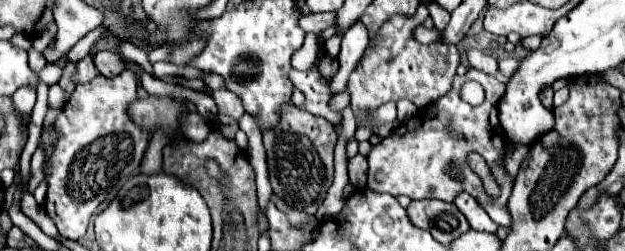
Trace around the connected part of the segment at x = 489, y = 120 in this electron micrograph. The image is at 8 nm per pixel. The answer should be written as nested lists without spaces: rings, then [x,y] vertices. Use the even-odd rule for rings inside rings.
[[[467,68],[465,76],[457,76],[453,80],[451,92],[447,96],[441,96],[433,104],[421,108],[411,120],[399,124],[397,130],[393,130],[391,136],[381,140],[377,146],[371,148],[367,160],[369,160],[369,180],[367,186],[375,192],[387,192],[391,196],[405,194],[411,200],[423,200],[423,198],[437,198],[445,202],[453,202],[459,192],[469,192],[489,214],[489,218],[499,224],[509,228],[511,226],[511,216],[507,210],[507,198],[513,188],[513,178],[507,174],[505,168],[499,168],[495,160],[499,160],[499,152],[503,152],[503,130],[499,128],[499,118],[497,118],[497,102],[505,92],[505,84],[499,82],[497,78],[475,70]],[[467,80],[475,80],[485,88],[485,102],[481,106],[469,106],[459,98],[461,84]],[[447,126],[455,134],[463,134],[465,140],[459,140],[447,132]],[[471,152],[481,154],[497,184],[501,186],[501,196],[499,198],[489,198],[485,190],[481,188],[479,176],[469,168],[467,156]]]

